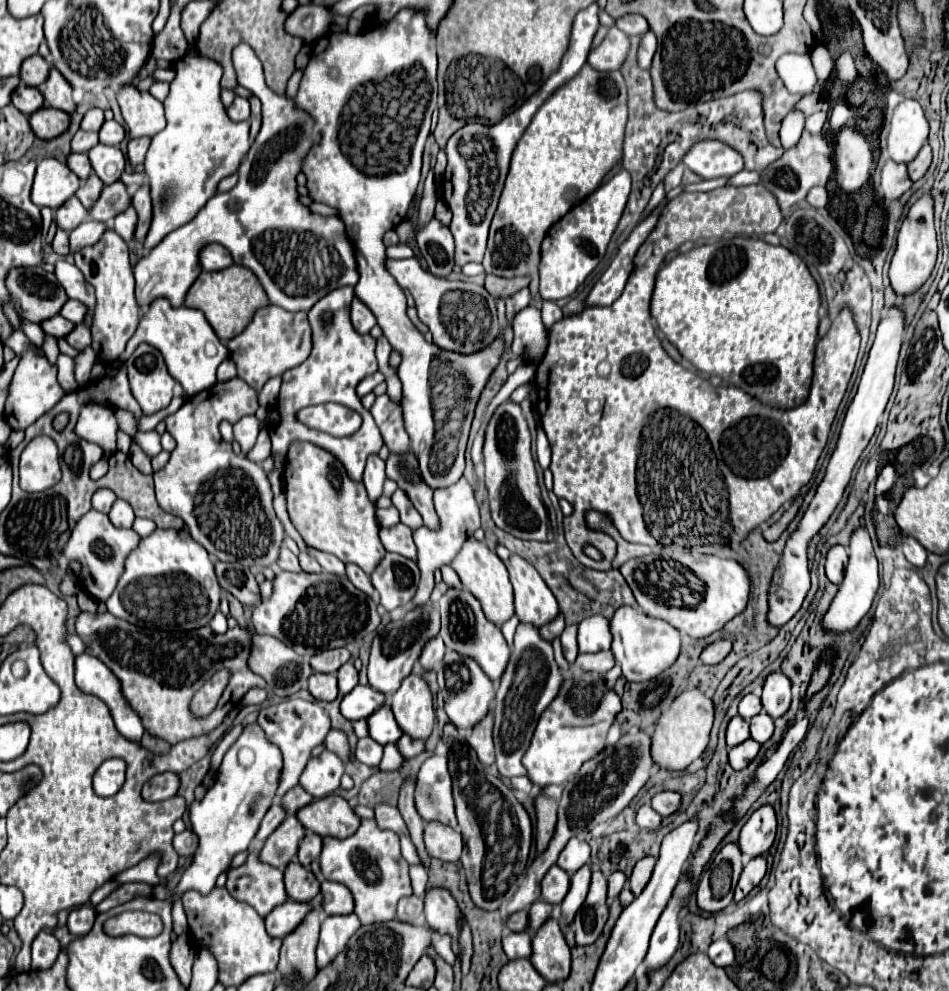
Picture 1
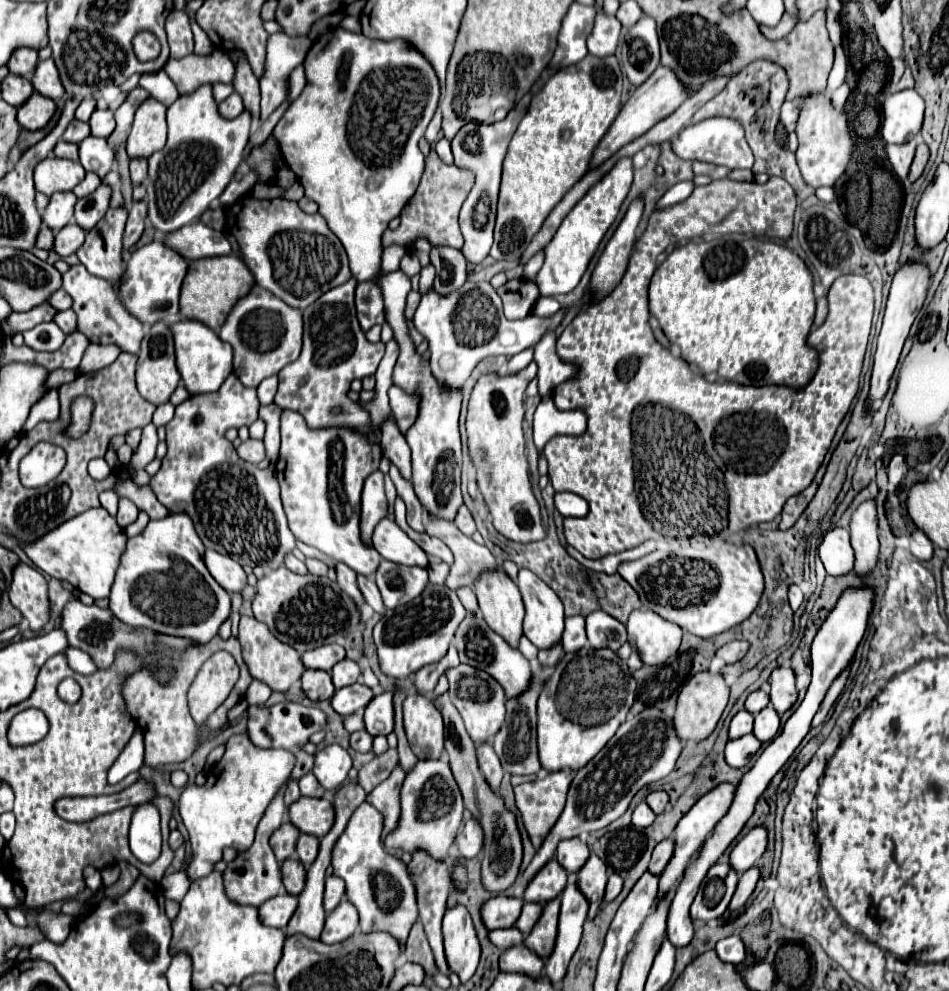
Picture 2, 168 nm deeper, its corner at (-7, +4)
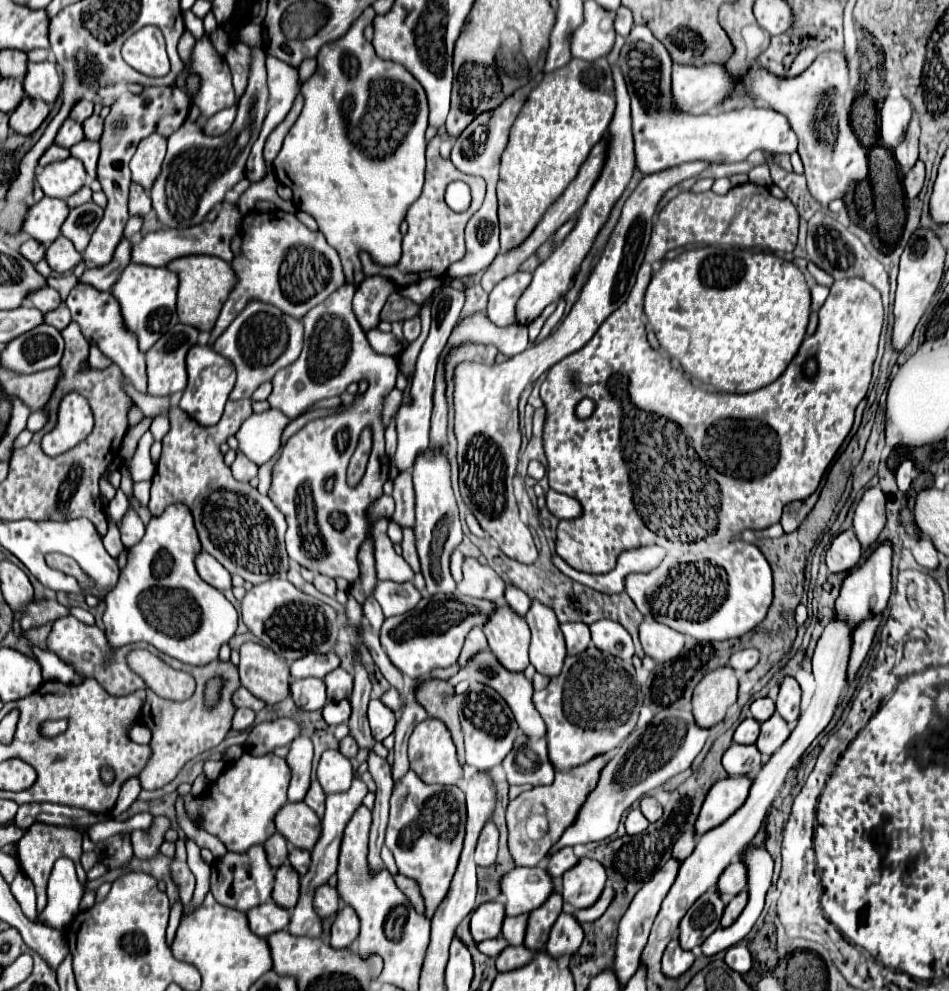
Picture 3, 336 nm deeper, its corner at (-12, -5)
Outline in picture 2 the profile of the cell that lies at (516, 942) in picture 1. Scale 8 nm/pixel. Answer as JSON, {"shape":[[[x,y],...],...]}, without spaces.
{"shape":[[[513,927],[495,929],[495,931],[489,931],[489,941],[493,941],[493,945],[497,945],[503,951],[503,949],[509,949],[517,943],[523,943],[523,935],[517,933],[517,929],[513,929]]]}

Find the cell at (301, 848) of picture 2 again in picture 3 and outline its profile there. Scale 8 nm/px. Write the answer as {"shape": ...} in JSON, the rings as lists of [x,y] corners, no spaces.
{"shape":[[[290,848],[288,860],[290,860],[292,868],[294,868],[300,876],[304,876],[306,870],[310,868],[310,852],[306,852],[306,850],[302,850],[302,848]]]}

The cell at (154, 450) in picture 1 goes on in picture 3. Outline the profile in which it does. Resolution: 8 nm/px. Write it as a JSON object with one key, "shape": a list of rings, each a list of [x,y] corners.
{"shape":[[[146,432],[138,442],[136,456],[132,458],[132,478],[134,478],[134,482],[152,480],[152,476],[156,472],[156,466],[152,464],[152,458],[150,458],[152,444],[154,444],[154,438],[152,438],[150,432]]]}

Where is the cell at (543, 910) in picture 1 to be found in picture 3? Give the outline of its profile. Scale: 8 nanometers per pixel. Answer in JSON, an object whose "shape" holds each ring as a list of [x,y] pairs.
{"shape":[[[526,914],[514,916],[514,918],[504,918],[502,924],[502,936],[512,944],[512,946],[522,946],[524,936],[526,936]]]}

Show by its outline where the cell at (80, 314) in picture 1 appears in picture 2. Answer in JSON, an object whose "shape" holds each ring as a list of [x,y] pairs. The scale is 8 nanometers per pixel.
{"shape":[[[57,289],[57,293],[53,293],[49,299],[49,305],[53,305],[57,311],[65,311],[71,307],[71,297],[63,291],[63,289]]]}

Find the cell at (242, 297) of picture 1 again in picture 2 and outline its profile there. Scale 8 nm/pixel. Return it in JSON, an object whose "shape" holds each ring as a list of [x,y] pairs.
{"shape":[[[235,255],[193,259],[193,261],[189,261],[187,275],[181,285],[181,299],[179,299],[181,315],[185,319],[193,319],[193,321],[203,323],[217,333],[217,329],[221,329],[221,325],[225,323],[229,307],[235,305],[237,297],[243,297],[245,293],[249,293],[251,285],[253,285],[251,271]]]}

